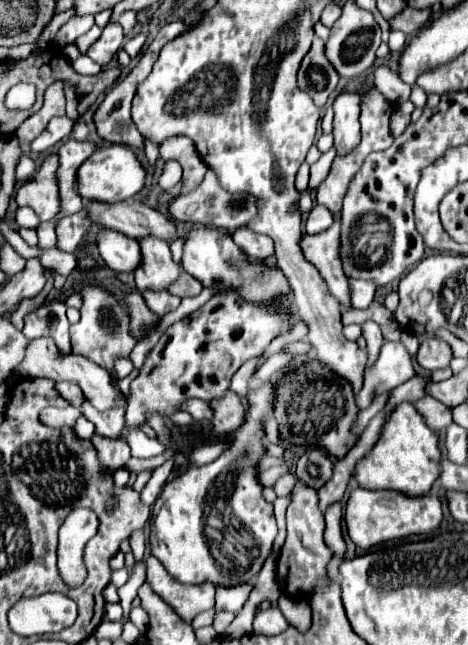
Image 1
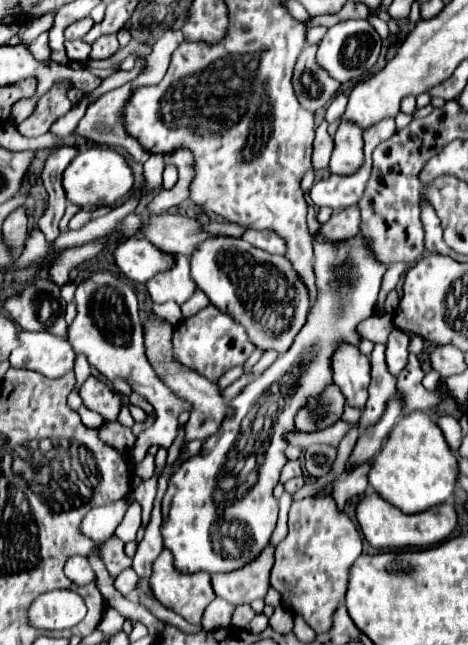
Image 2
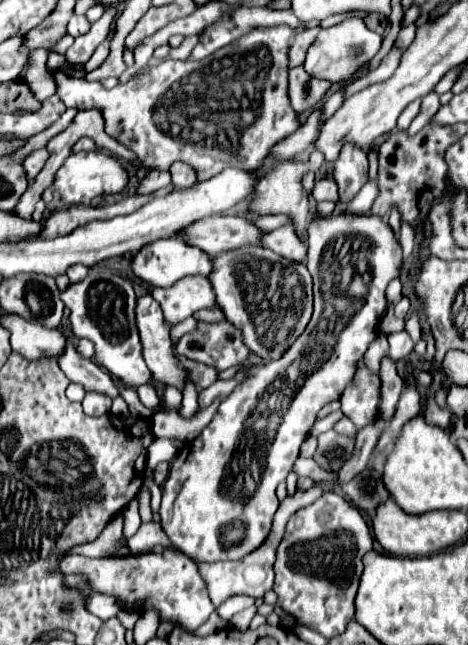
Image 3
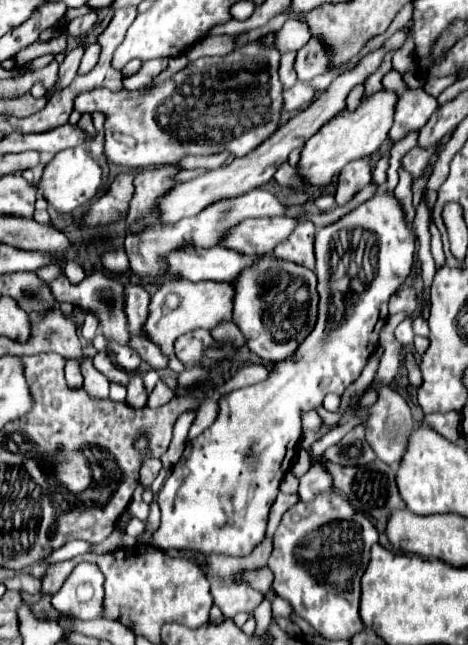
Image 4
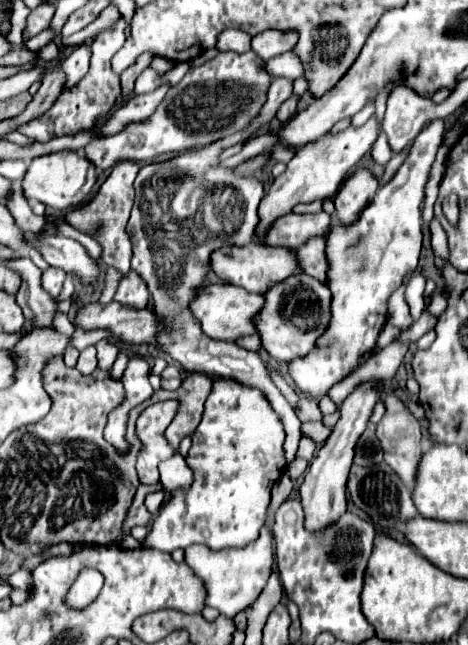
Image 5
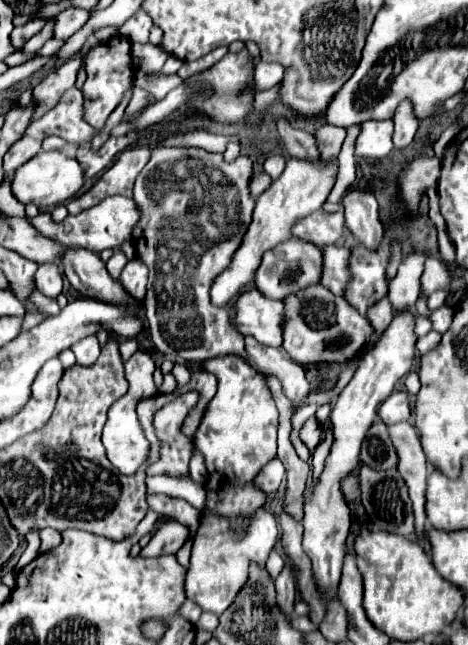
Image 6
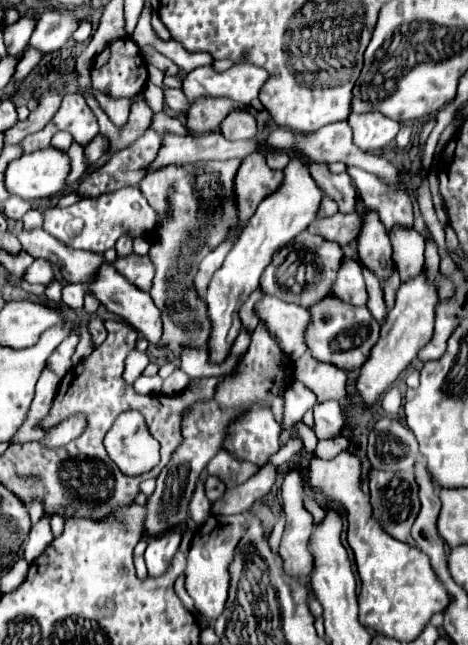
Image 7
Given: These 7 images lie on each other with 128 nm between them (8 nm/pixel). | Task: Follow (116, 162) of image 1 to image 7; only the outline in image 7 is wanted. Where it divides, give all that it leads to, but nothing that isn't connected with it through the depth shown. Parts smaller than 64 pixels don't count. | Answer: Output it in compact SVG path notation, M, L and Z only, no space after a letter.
M50 146L50 148L44 148L40 152L22 154L14 162L10 162L8 168L6 168L4 182L6 182L6 188L8 188L10 194L20 196L24 200L36 200L36 198L48 198L48 196L62 192L64 186L66 186L68 174L70 174L68 154Z

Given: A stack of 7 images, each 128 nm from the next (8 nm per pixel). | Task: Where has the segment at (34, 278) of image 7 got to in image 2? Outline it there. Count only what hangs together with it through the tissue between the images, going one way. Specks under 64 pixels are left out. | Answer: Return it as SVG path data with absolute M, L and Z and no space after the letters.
M94 272L90 278L82 280L76 286L74 300L78 306L78 314L68 330L68 342L72 344L74 352L84 354L90 366L96 368L108 380L116 376L126 378L132 390L148 398L148 402L158 414L156 422L136 438L130 458L134 460L134 464L140 464L150 446L163 446L168 450L178 434L178 414L192 412L192 404L176 396L166 384L162 384L162 380L152 370L144 354L144 328L138 318L138 302L134 290L126 284L126 278L120 274Z

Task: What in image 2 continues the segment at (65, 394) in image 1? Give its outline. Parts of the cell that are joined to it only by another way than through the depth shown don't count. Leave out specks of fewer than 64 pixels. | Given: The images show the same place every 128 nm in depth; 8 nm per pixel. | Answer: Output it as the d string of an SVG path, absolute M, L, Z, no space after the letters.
M78 354L76 358L76 384L74 384L74 390L78 392L80 386L86 382L86 378L92 374L92 366L88 364L88 360L84 356Z

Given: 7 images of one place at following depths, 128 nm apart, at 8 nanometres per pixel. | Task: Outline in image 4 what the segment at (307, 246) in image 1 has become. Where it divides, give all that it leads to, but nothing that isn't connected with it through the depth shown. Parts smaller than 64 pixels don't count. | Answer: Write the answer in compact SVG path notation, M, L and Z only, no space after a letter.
M380 158L372 172L372 184L378 186L378 192L382 192L382 186L386 184L386 170L388 170L388 158Z

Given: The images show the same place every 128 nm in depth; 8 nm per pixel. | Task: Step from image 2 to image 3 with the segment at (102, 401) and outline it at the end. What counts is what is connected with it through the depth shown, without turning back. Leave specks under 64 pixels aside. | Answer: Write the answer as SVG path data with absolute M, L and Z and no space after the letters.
M68 340L68 352L64 352L64 358L60 358L60 368L64 374L68 374L72 382L80 384L86 392L104 394L112 400L120 396L112 376L108 376L106 370L94 364L92 360L80 358L80 354L74 350L74 344L70 340Z

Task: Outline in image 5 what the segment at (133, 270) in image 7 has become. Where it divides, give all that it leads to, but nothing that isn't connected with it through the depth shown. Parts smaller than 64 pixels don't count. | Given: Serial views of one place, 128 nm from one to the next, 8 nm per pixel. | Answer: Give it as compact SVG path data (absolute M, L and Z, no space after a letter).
M132 270L122 276L122 280L116 288L116 294L114 294L114 302L136 308L136 310L146 308L148 298L150 298L150 292L148 292L144 280L140 280L140 276L136 276L136 272L132 272Z

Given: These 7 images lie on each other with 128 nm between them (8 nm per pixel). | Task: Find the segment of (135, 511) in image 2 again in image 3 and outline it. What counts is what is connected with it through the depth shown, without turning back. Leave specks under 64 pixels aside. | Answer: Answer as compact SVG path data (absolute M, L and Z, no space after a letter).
M134 498L124 510L122 513L124 516L123 532L126 538L130 538L130 536L134 536L134 534L138 532L138 528L140 528L140 514L137 498Z

